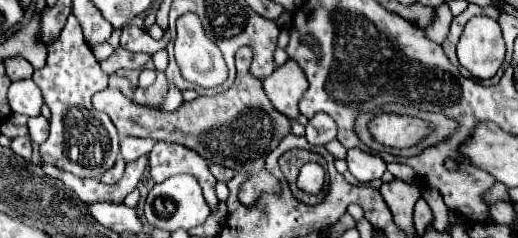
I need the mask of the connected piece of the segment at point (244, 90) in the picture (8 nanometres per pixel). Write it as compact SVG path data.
M241 46L235 54L235 66L237 66L237 78L233 86L215 96L197 98L193 102L183 102L175 112L161 112L155 108L141 106L133 100L129 100L123 92L117 88L105 88L93 96L93 108L105 112L119 134L123 136L137 136L137 138L151 138L151 140L163 140L163 142L177 142L183 144L203 158L223 164L227 168L233 168L237 172L247 170L251 176L257 176L259 172L265 172L267 178L251 178L243 182L239 200L245 206L253 206L263 192L281 192L281 184L275 176L271 176L267 170L263 170L265 156L269 150L273 150L283 136L291 132L291 122L287 116L283 116L275 106L269 102L269 98L263 92L261 80L253 78L249 74L249 64L253 60L253 50L249 46Z

